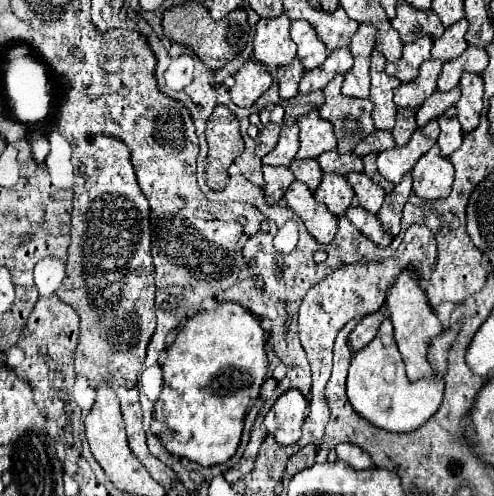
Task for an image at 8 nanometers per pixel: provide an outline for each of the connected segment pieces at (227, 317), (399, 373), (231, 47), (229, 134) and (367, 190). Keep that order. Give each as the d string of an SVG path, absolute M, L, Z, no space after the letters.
M224 301L214 311L200 311L180 327L174 343L168 347L168 357L162 365L164 371L164 387L160 393L164 421L172 435L162 435L162 443L170 455L186 457L196 461L202 467L222 465L226 463L238 449L244 415L248 407L260 395L260 385L266 379L268 359L264 351L264 329L260 327L258 317L246 311L238 303Z
M384 309L384 321L380 323L380 329L376 337L352 357L350 371L348 371L348 399L356 413L360 413L364 419L372 421L376 427L396 433L410 433L420 429L440 407L442 393L444 393L444 375L446 375L446 351L450 349L454 337L458 333L458 325L448 329L446 333L434 337L430 355L436 363L436 379L420 379L410 383L404 373L404 361L398 353L396 341L394 341L394 327L388 317L388 311Z
M186 1L182 5L174 5L172 9L164 11L164 35L176 43L188 45L194 49L194 53L206 61L208 65L212 65L212 69L220 69L224 67L230 59L234 59L248 41L248 21L246 21L246 11L244 9L236 9L232 11L226 19L222 21L214 21L208 13L208 9L198 3L198 1Z
M216 105L206 121L208 141L208 175L206 183L212 189L224 189L228 167L244 151L244 141L238 129L236 115L226 105Z
M348 173L348 181L358 197L358 203L370 213L378 213L384 201L384 189L374 183L366 173Z

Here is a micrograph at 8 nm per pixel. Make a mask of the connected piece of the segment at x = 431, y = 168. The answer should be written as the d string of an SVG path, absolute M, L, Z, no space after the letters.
M434 145L412 169L414 177L414 193L422 199L440 199L446 197L452 189L454 181L454 169L450 159L442 157L438 153L438 147Z

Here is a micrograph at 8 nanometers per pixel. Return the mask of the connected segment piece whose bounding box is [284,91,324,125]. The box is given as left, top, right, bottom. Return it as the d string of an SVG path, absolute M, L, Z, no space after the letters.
M312 91L312 93L298 93L296 97L286 101L286 115L284 115L284 125L294 125L296 119L312 109L318 109L324 103L324 93L322 91Z

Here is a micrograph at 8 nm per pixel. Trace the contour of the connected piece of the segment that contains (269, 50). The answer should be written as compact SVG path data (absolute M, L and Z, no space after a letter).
M286 15L260 19L254 37L254 57L268 69L288 65L296 57L296 43L290 39L290 19Z

